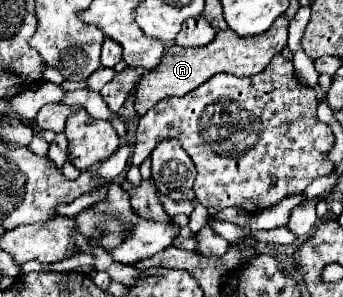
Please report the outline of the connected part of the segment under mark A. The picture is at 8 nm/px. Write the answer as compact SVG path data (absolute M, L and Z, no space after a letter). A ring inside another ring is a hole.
M280 17L276 19L276 23L264 33L264 35L254 35L250 37L240 37L236 35L232 29L220 31L216 35L216 39L204 47L196 47L196 49L184 49L180 45L172 45L164 59L160 61L158 67L146 71L142 75L142 79L136 85L136 93L134 93L134 109L136 115L144 115L148 109L152 109L158 101L176 95L182 97L190 91L194 91L196 87L200 87L202 83L206 83L212 75L216 73L230 73L236 77L250 77L260 73L268 61L280 53L284 49L288 41L288 19Z

